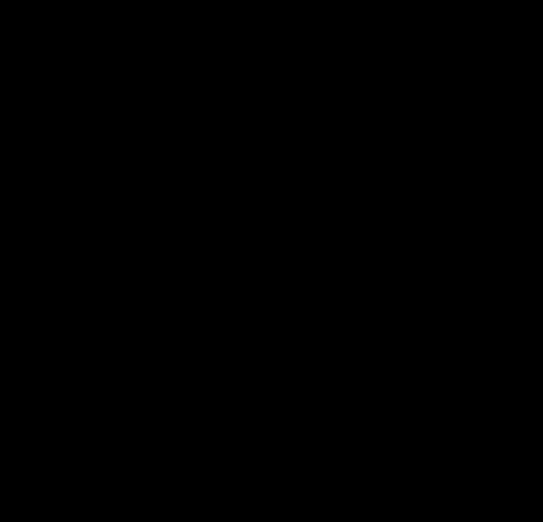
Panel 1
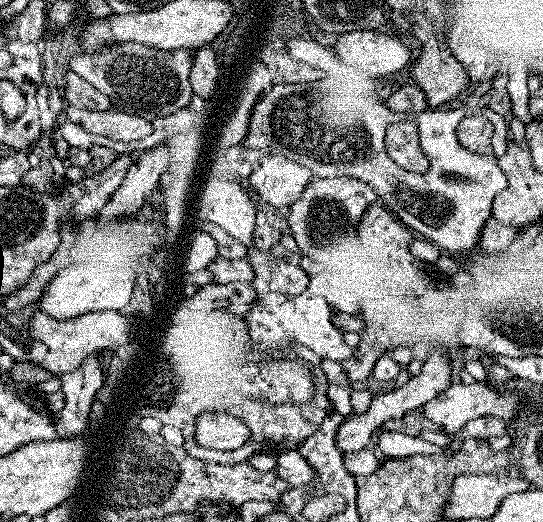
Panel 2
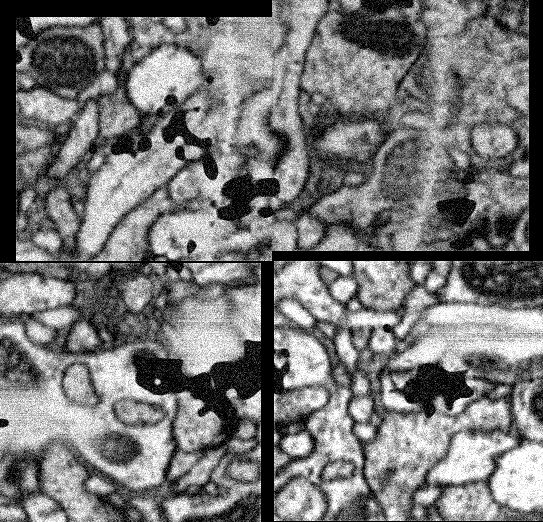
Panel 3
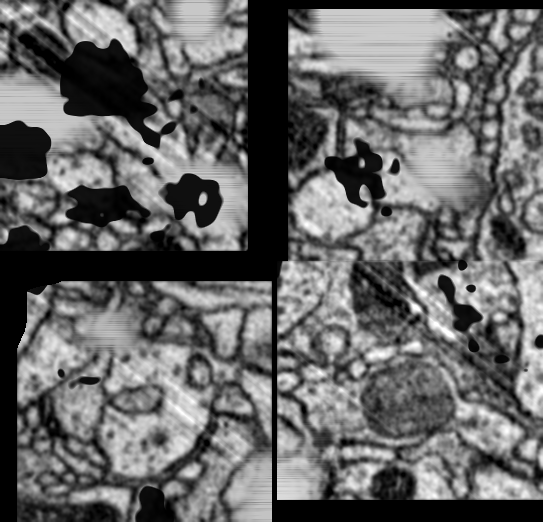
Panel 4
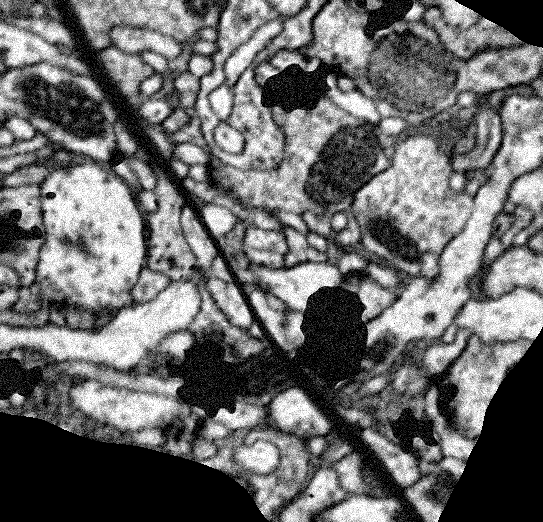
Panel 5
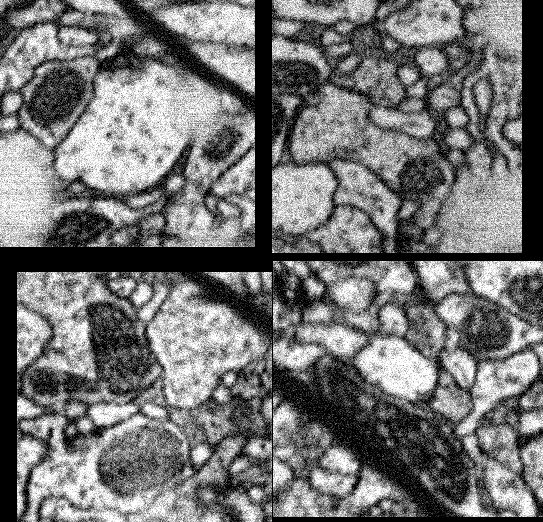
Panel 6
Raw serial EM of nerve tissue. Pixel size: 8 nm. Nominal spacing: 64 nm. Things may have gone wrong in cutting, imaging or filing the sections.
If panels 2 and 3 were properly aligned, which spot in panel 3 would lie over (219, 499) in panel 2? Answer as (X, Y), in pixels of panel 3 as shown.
(501, 211)

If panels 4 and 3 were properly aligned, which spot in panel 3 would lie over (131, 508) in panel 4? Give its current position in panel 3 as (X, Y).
(152, 520)

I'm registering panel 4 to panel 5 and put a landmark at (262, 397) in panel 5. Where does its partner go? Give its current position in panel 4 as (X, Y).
(60, 33)

